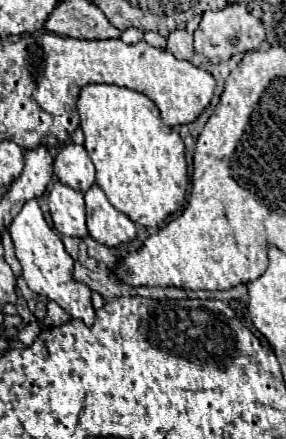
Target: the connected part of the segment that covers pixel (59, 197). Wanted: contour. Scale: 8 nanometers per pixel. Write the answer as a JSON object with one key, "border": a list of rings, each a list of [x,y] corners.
{"border":[[[55,182],[53,190],[49,192],[49,214],[53,218],[53,226],[63,236],[87,236],[85,226],[85,202],[83,194]]]}

